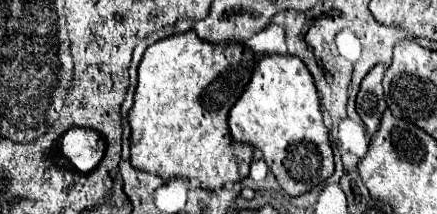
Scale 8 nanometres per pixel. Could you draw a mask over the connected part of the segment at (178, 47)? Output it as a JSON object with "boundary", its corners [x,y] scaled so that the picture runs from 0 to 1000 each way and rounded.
{"boundary":[[[444,145],[421,164],[394,164],[343,210],[316,313],[316,397],[307,435],[307,491],[293,519],[297,575],[297,762],[307,790],[362,818],[371,836],[412,827],[453,846],[462,883],[494,893],[517,864],[549,855],[568,827],[577,687],[540,668],[526,640],[522,528],[540,463],[554,444],[558,397],[572,369],[586,257],[549,201],[526,210],[481,210],[458,192]]]}

